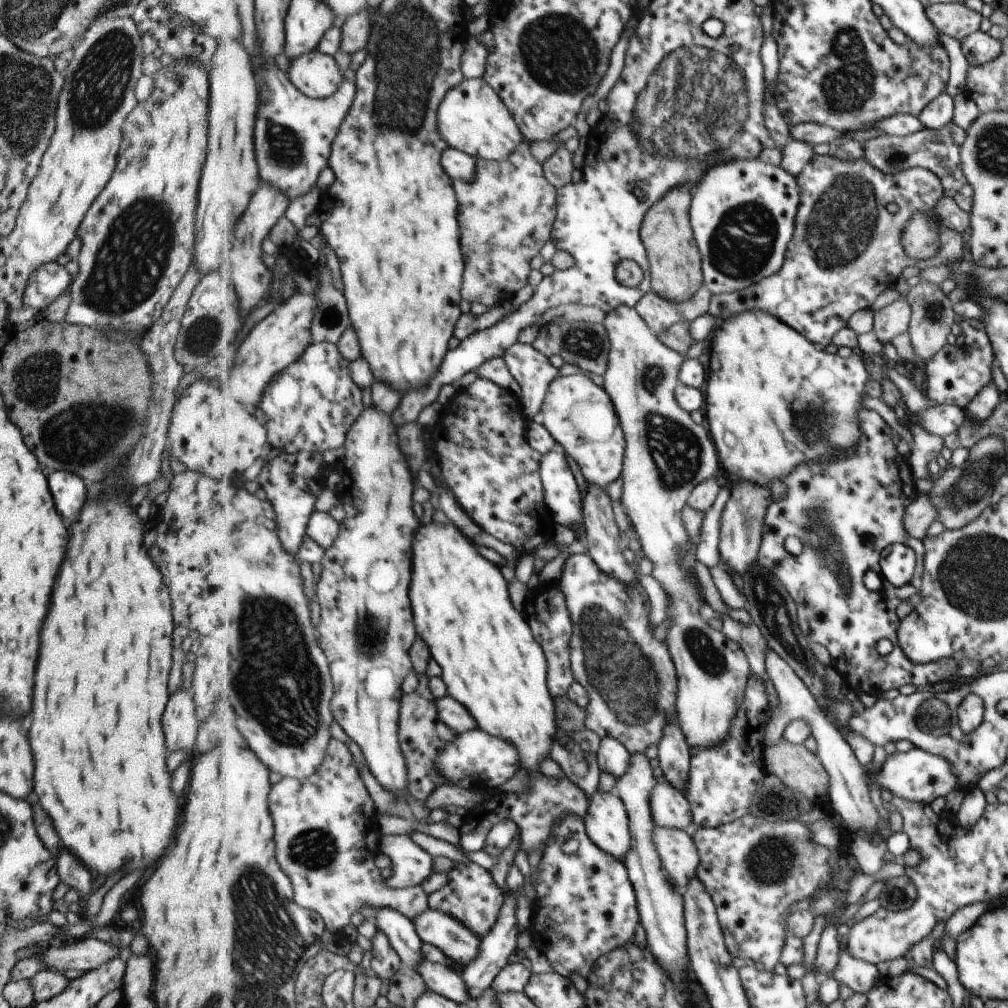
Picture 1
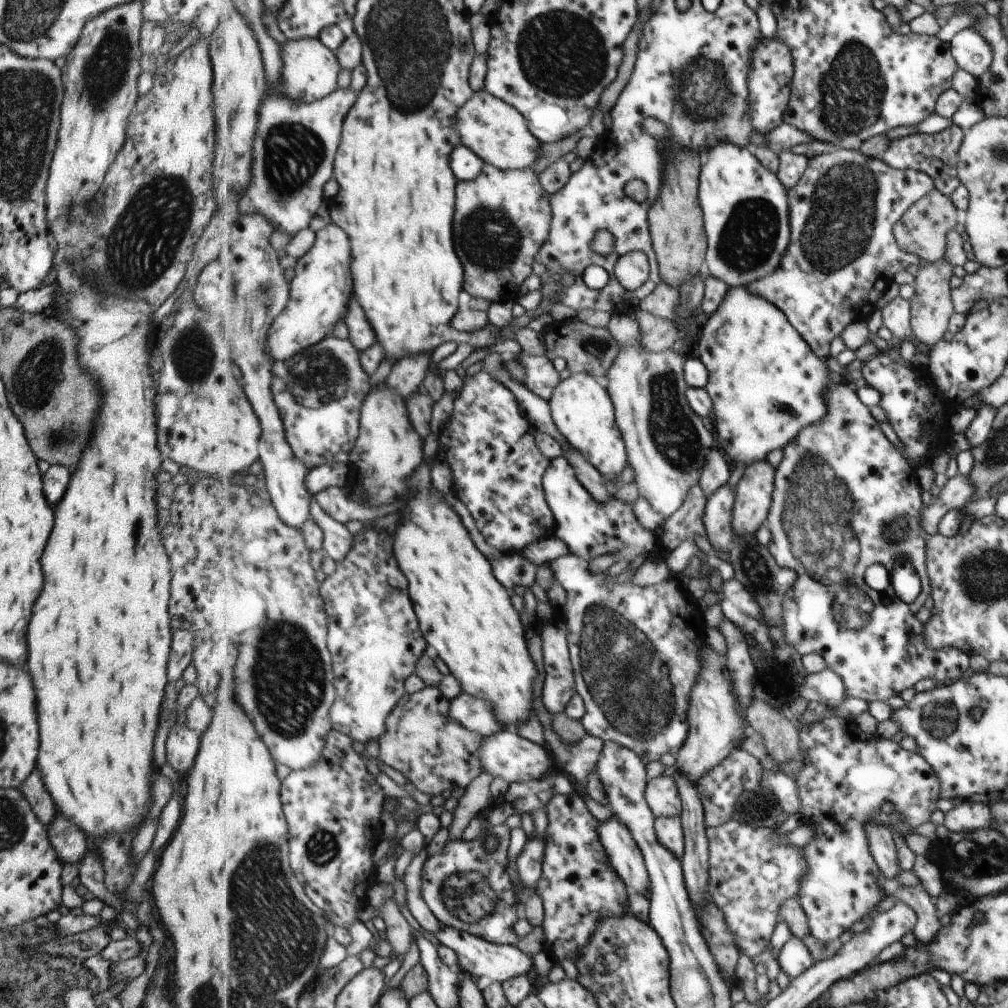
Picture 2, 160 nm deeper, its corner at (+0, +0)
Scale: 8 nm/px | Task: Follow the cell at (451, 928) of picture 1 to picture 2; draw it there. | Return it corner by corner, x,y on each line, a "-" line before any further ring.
445,925
443,926
443,931
433,934
443,945
447,945
458,954
460,966
474,978
487,976
487,978
490,978
492,981
502,983
525,976
532,977
536,981
538,980
537,970
534,966
534,957
525,954
523,950
519,950
519,948
513,945
500,945
499,943
476,937
468,932

